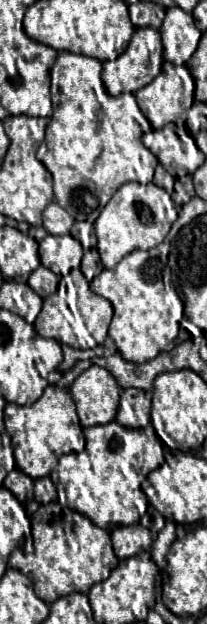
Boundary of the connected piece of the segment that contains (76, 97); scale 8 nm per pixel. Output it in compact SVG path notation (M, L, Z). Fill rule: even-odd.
M62 51L50 70L50 93L53 113L50 123L46 127L44 143L46 147L40 147L37 151L37 159L48 167L48 171L54 177L54 199L60 207L64 207L76 221L90 221L94 223L104 209L104 205L110 201L110 197L116 193L116 189L122 183L138 181L148 184L152 181L158 159L149 149L142 145L142 129L144 132L151 128L149 121L140 111L138 106L138 117L134 119L132 111L132 93L122 93L119 96L111 96L105 90L107 100L100 100L97 95L97 81L101 78L102 63L94 57L78 55ZM100 149L108 149L108 159L100 159Z

